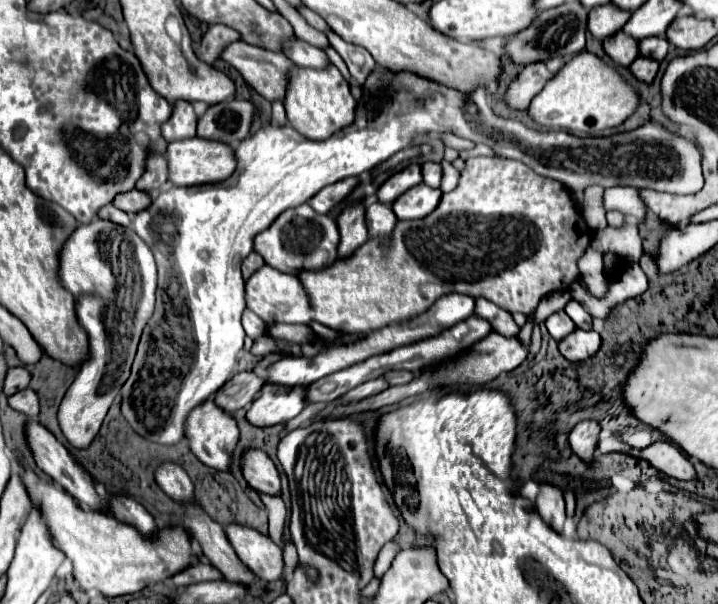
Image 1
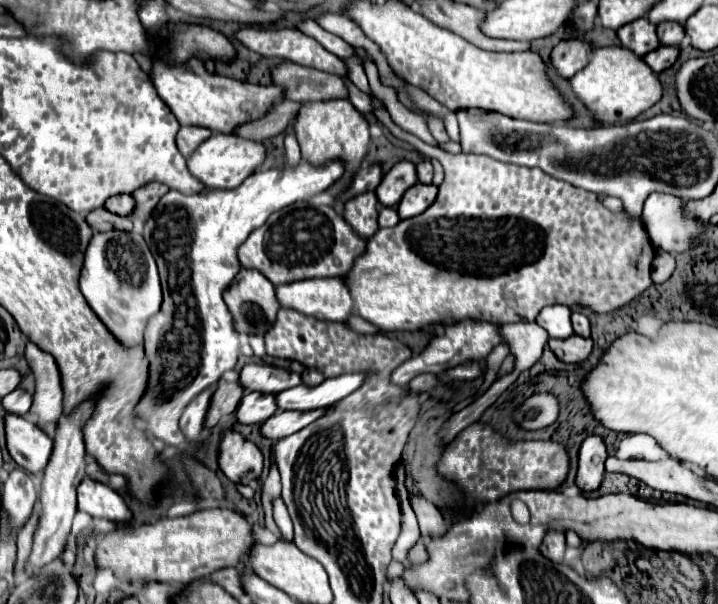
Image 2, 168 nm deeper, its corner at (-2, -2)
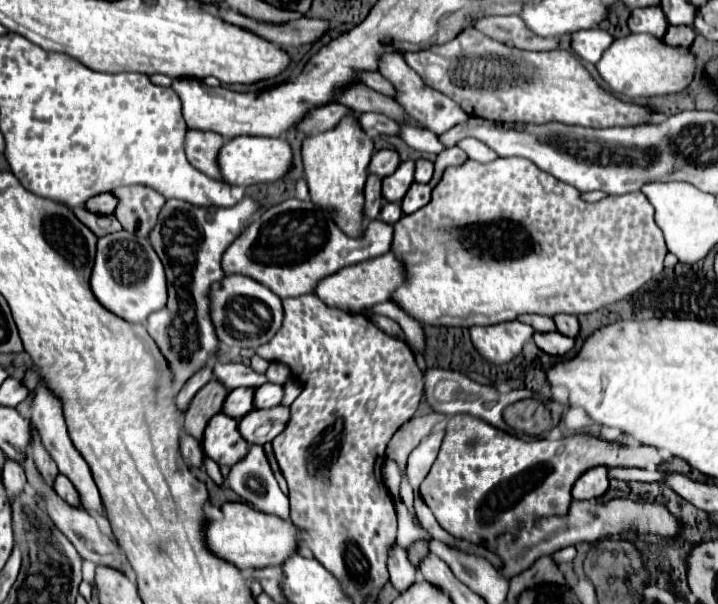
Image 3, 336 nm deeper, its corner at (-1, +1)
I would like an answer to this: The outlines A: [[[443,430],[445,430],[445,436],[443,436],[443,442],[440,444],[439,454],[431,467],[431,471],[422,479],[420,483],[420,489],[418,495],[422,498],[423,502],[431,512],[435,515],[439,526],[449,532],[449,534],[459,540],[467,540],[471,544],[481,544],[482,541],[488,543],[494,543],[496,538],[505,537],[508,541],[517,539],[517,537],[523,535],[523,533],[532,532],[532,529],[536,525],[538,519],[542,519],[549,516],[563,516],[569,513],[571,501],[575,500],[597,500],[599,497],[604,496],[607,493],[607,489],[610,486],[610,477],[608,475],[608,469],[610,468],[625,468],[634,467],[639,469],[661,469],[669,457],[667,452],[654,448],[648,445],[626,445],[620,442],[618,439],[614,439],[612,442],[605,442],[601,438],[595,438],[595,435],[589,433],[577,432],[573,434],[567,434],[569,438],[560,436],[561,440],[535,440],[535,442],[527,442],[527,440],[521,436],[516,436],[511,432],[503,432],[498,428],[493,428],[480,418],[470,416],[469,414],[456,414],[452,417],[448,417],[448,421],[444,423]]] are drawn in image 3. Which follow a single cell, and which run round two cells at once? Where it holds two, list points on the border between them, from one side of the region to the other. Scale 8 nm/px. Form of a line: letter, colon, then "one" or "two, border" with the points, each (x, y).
A: two, border (607, 469), (603, 466), (598, 466), (585, 471), (572, 485), (571, 496), (573, 498)

